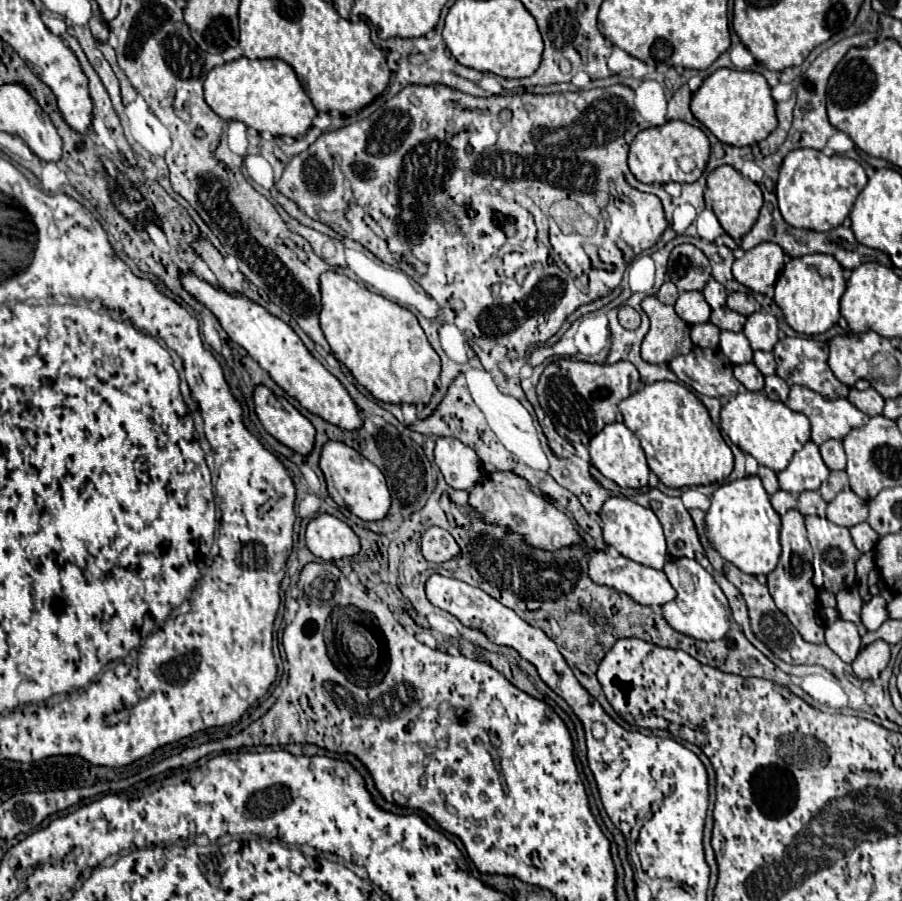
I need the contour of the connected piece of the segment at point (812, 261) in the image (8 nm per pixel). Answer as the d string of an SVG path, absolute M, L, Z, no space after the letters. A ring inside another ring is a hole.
M810 254L792 258L784 266L776 282L774 302L780 306L790 328L806 336L816 336L830 330L838 322L840 318L838 302L840 296L844 294L844 288L846 280L842 276L842 266L836 262L836 258L830 254Z

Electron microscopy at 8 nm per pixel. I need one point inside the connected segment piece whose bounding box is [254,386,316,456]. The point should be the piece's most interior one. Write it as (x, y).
(278, 416)

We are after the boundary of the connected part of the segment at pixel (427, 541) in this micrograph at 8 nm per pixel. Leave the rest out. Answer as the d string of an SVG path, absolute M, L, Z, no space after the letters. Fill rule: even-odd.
M430 528L426 530L426 534L422 536L422 554L428 562L440 564L450 560L452 556L456 556L460 552L456 540L444 530L444 528Z

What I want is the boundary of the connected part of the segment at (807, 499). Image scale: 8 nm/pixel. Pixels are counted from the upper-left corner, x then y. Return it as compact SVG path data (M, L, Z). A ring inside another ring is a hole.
M802 492L798 496L798 506L796 510L800 514L816 514L816 516L826 516L826 502L824 498L820 496L820 492Z

